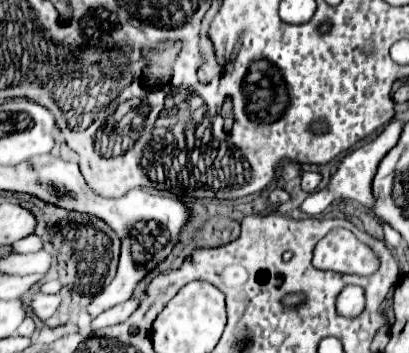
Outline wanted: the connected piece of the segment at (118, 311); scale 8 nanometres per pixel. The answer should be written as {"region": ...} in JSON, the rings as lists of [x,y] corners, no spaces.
{"region":[[[129,298],[127,302],[121,302],[117,306],[113,306],[111,310],[103,312],[95,322],[97,326],[95,328],[105,328],[105,326],[115,326],[115,324],[121,324],[123,320],[127,320],[137,308],[139,308],[139,298]]]}

